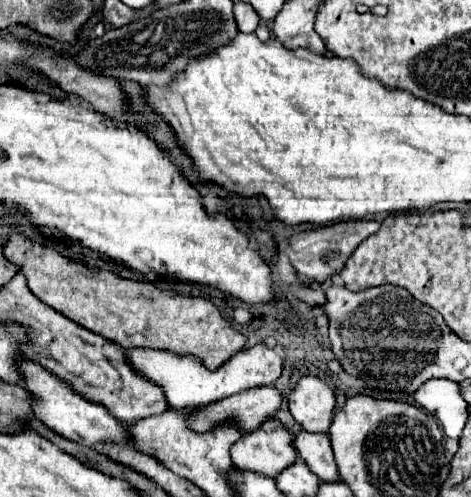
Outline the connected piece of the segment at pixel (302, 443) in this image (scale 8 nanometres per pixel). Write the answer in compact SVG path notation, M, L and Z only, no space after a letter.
M306 432L294 434L292 444L298 456L312 468L320 480L338 480L338 468L334 462L334 452L330 446L330 436L326 432Z

